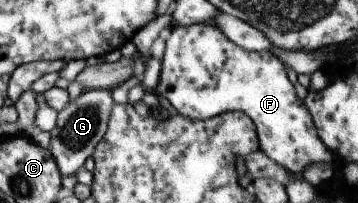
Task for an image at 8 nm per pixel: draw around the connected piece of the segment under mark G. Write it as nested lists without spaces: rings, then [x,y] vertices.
[[[83,90],[76,100],[71,100],[65,110],[60,111],[56,127],[50,132],[49,149],[54,153],[63,176],[78,176],[87,158],[92,158],[98,144],[103,142],[109,128],[115,100],[110,90]]]

